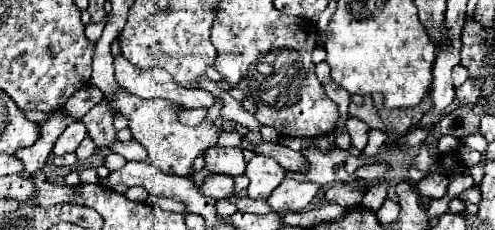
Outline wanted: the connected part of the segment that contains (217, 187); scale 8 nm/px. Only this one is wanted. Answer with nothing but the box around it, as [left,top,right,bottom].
[200,175,234,199]

